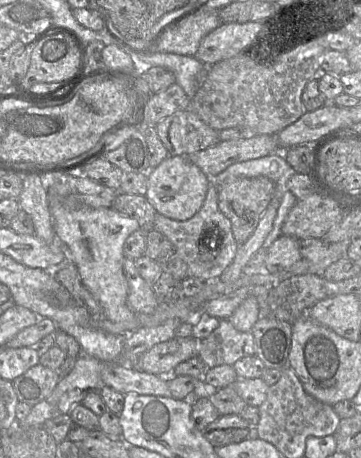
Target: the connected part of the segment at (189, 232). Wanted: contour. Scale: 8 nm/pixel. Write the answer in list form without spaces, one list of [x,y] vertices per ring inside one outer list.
[[[213,180],[200,210],[186,221],[177,221],[157,213],[154,230],[166,236],[176,248],[176,255],[183,259],[190,270],[190,276],[205,282],[218,280],[233,262],[238,249],[231,228],[231,222],[218,207],[218,186]]]

